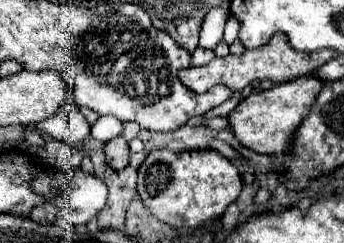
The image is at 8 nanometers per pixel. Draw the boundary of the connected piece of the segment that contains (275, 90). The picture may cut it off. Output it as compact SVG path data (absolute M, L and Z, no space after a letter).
M297 77L297 79L291 79L289 83L273 85L267 91L251 93L227 115L229 129L233 131L235 139L243 147L263 153L263 155L281 155L291 147L293 131L301 125L301 121L309 113L315 97L323 85L325 83L315 77Z

